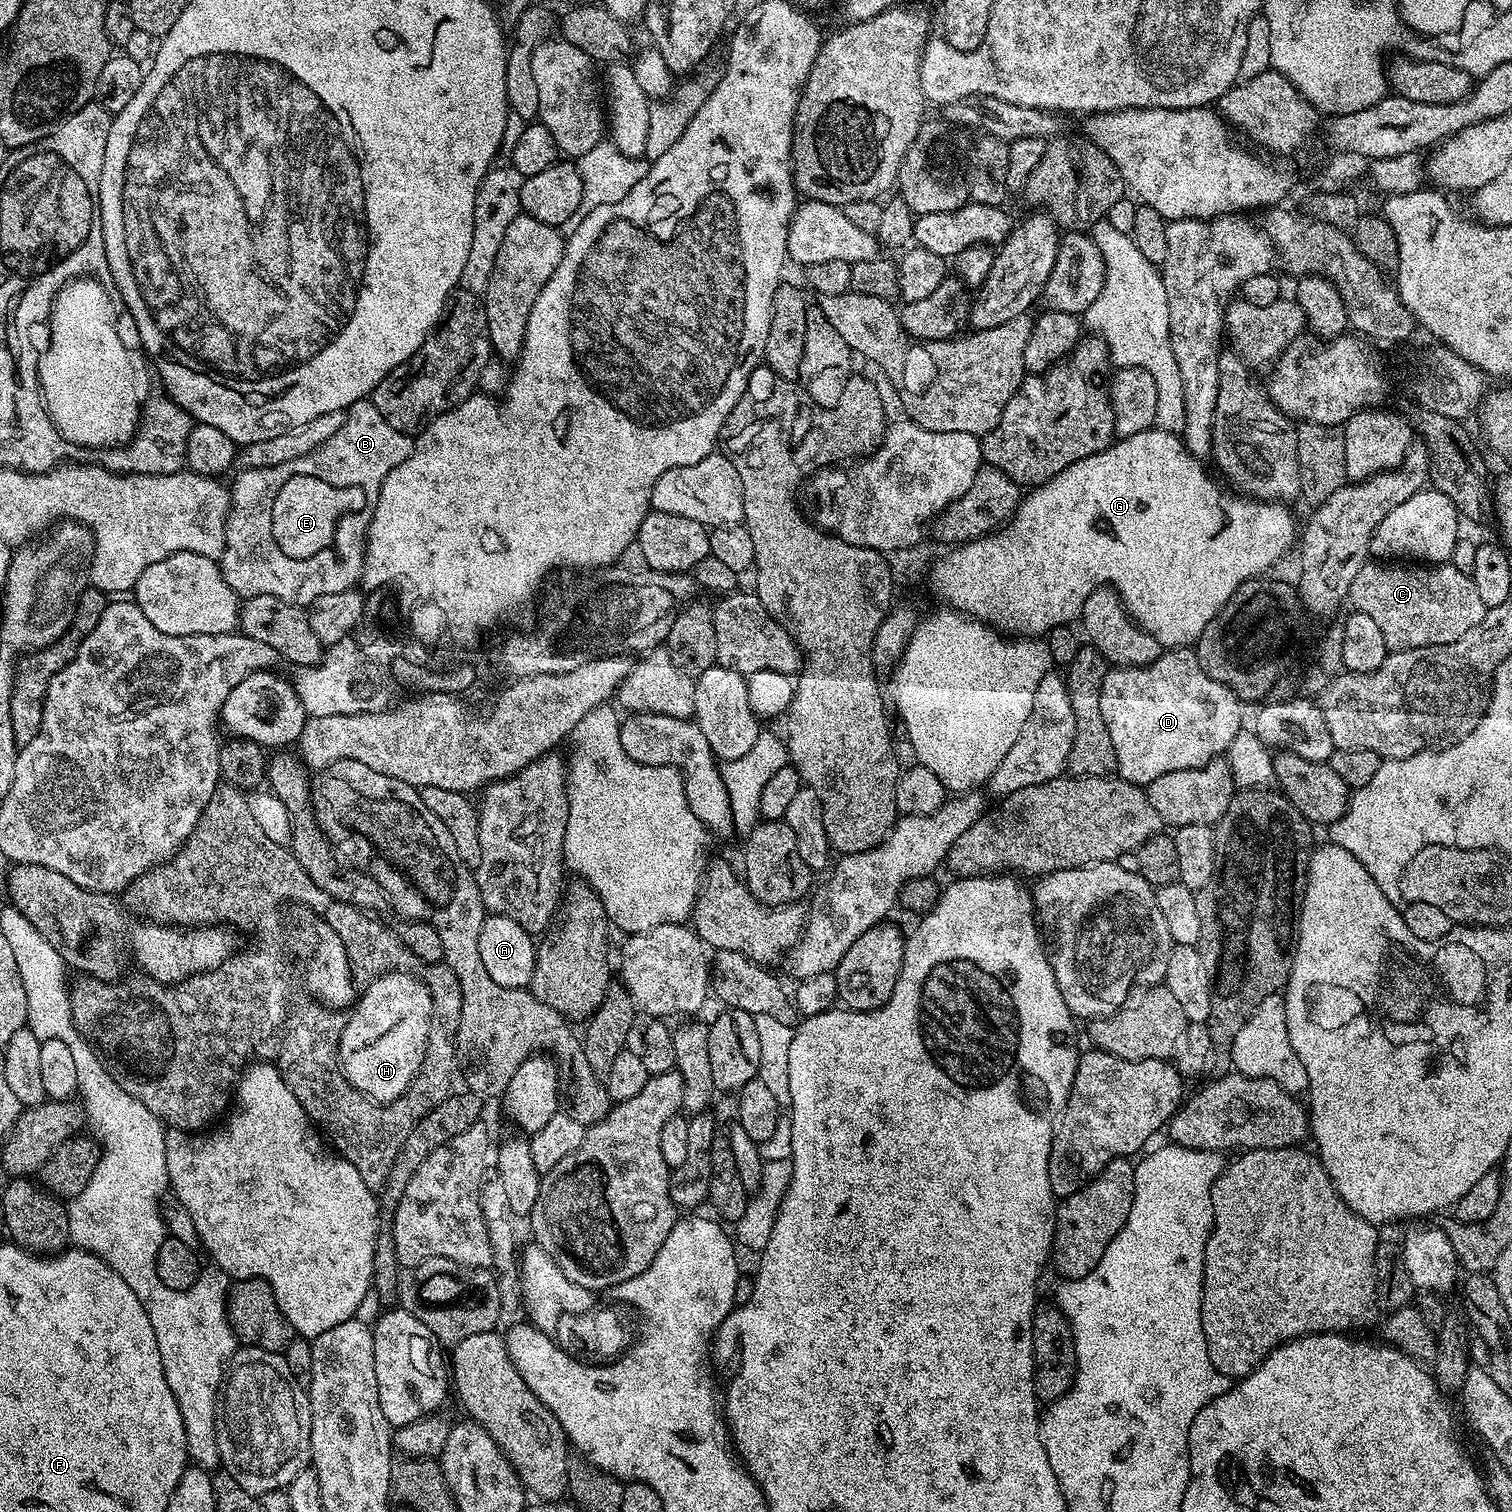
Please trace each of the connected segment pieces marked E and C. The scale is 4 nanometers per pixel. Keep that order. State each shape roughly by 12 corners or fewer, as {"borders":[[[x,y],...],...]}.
{"borders":[[[364,488],[278,490],[280,556],[338,550],[338,524],[360,514]],[[1365,562],[1347,597],[1390,650],[1449,644],[1485,606],[1452,562]]]}

